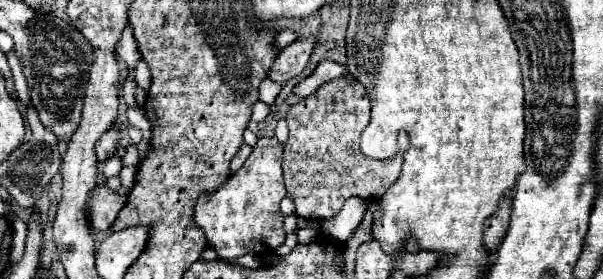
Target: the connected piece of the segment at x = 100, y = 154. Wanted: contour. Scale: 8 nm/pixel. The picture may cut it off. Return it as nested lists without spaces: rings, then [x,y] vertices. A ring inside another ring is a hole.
[[[110,129],[106,131],[98,141],[96,141],[96,159],[98,163],[104,163],[116,149],[116,141],[118,141],[118,131]]]

